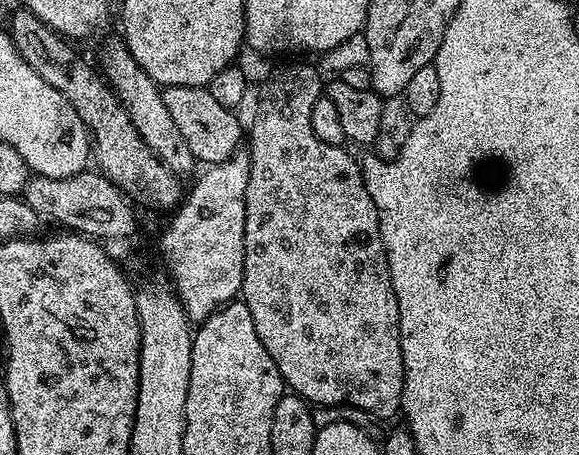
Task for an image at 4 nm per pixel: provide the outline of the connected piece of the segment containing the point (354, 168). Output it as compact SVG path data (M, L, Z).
M314 65L311 66L283 66L280 70L275 70L263 82L263 87L259 90L259 103L255 106L255 119L252 120L251 126L249 122L249 142L251 138L251 146L249 145L249 153L251 155L251 163L249 164L249 184L245 192L245 260L243 261L243 289L241 291L241 301L249 308L249 313L253 316L253 328L257 328L257 336L261 336L261 344L265 344L265 352L269 352L269 356L273 356L273 360L277 364L277 368L281 372L284 383L300 398L306 398L308 403L315 406L356 406L365 412L369 412L376 420L383 418L391 418L394 414L400 413L403 405L403 357L401 356L401 336L399 335L399 305L397 304L397 296L395 289L391 283L389 276L389 264L387 263L387 253L385 252L385 244L383 237L379 231L379 217L377 216L377 208L373 204L373 196L369 196L369 188L363 179L363 168L358 157L347 151L343 146L334 146L333 144L325 144L325 140L317 140L317 132L313 132L312 113L313 104L317 104L317 100L324 93L325 82L321 77L320 71Z

